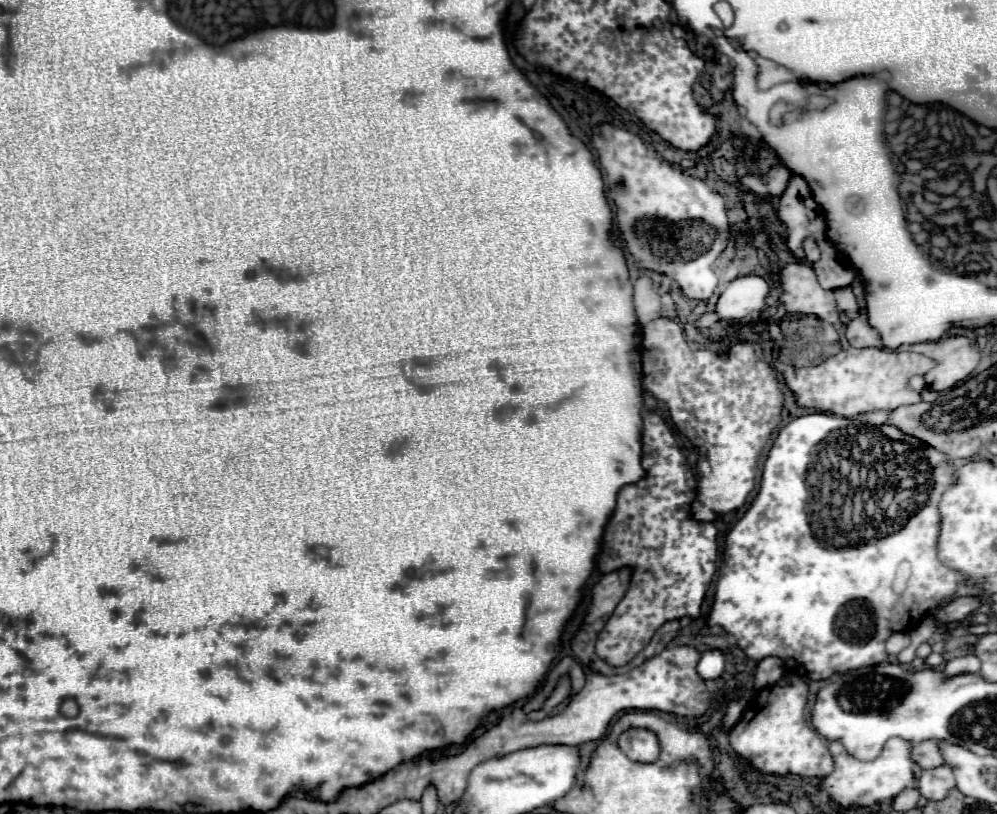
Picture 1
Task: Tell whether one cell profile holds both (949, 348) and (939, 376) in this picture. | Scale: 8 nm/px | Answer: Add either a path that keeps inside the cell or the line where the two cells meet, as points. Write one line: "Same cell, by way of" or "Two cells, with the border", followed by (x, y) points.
Same cell, by way of (948, 362)

